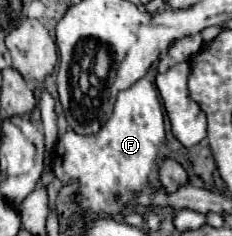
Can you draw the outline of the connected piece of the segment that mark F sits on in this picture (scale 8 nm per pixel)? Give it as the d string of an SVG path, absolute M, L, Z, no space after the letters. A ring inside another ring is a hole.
M147 78L137 80L131 88L117 94L111 118L95 136L83 136L67 130L53 150L53 172L63 168L63 174L75 174L79 190L75 204L81 212L93 214L121 214L127 196L143 192L149 186L149 174L157 160L157 150L165 142L165 120L157 88ZM119 196L119 200L115 200Z

